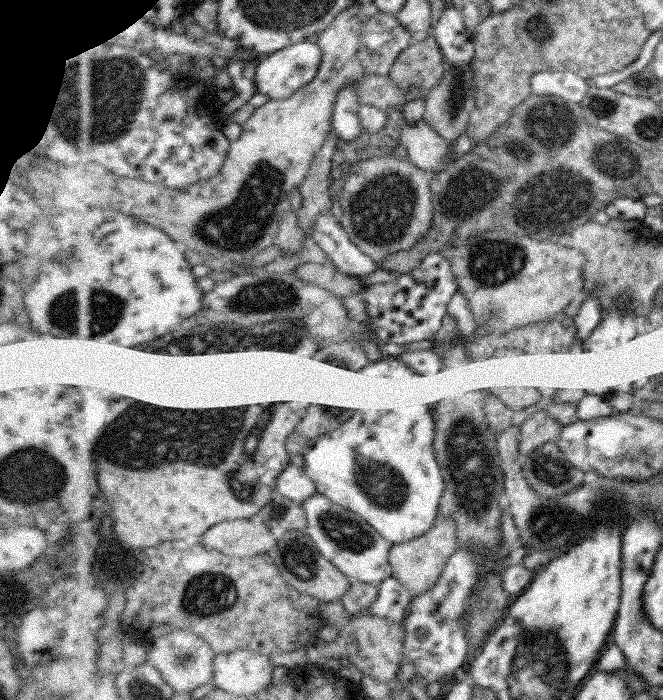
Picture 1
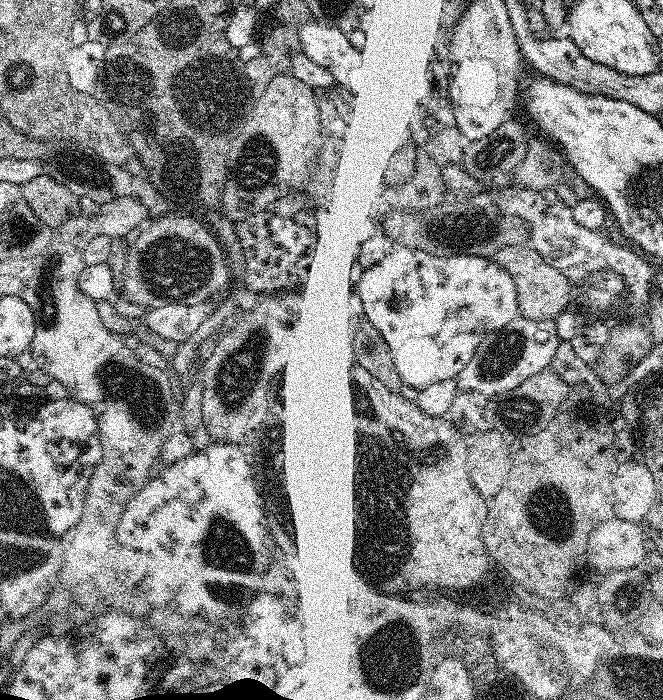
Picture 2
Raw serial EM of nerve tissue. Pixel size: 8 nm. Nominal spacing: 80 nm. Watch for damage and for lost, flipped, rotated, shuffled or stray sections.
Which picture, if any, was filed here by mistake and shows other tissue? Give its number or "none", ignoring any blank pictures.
none

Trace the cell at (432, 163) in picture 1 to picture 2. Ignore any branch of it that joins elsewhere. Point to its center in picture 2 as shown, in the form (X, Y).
(138, 410)

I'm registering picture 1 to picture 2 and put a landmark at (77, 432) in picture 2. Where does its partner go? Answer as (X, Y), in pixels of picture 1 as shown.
(201, 166)

